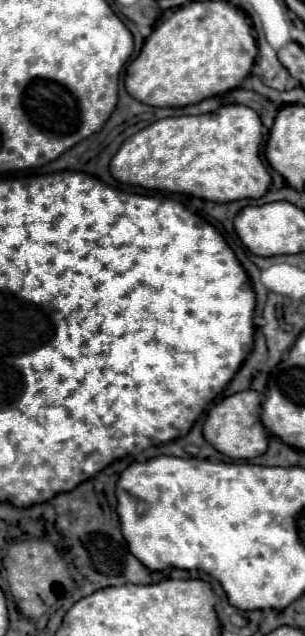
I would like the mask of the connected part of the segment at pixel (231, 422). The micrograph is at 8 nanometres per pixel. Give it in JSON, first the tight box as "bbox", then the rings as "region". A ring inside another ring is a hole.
{"bbox":[203,389,267,459],"region":[[[247,389],[241,393],[235,393],[231,397],[221,399],[217,405],[213,405],[207,413],[203,435],[205,439],[223,455],[231,459],[255,459],[265,453],[267,449],[267,433],[259,419],[261,409],[261,393]]]}

